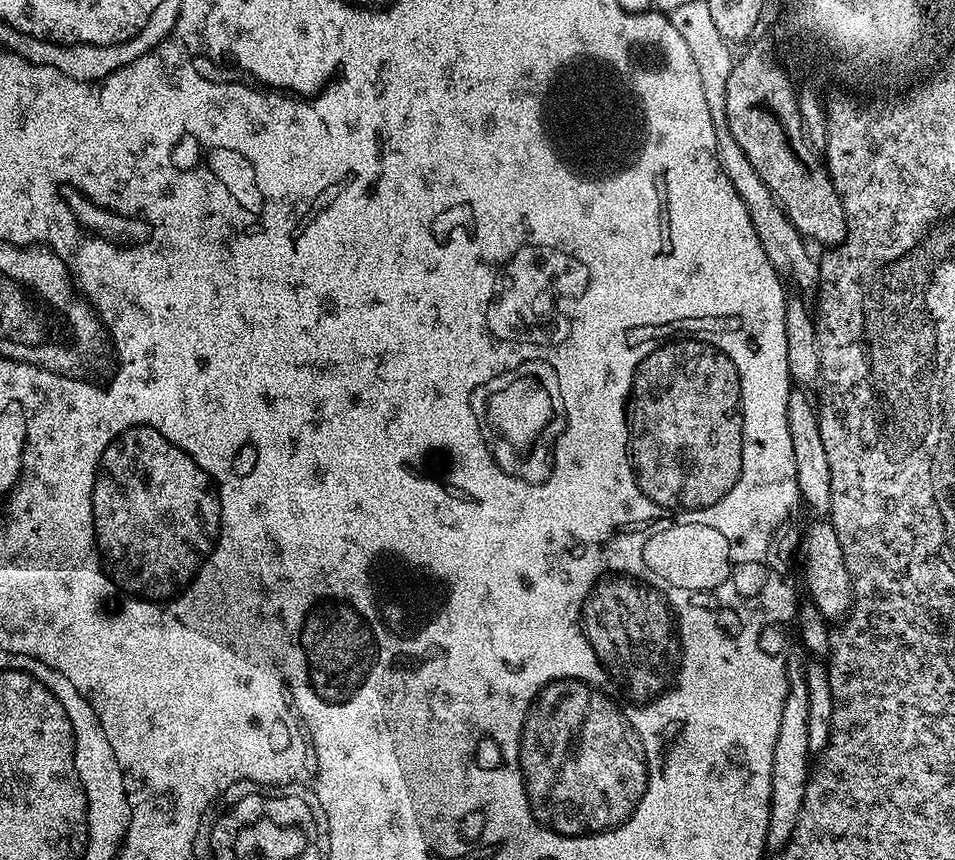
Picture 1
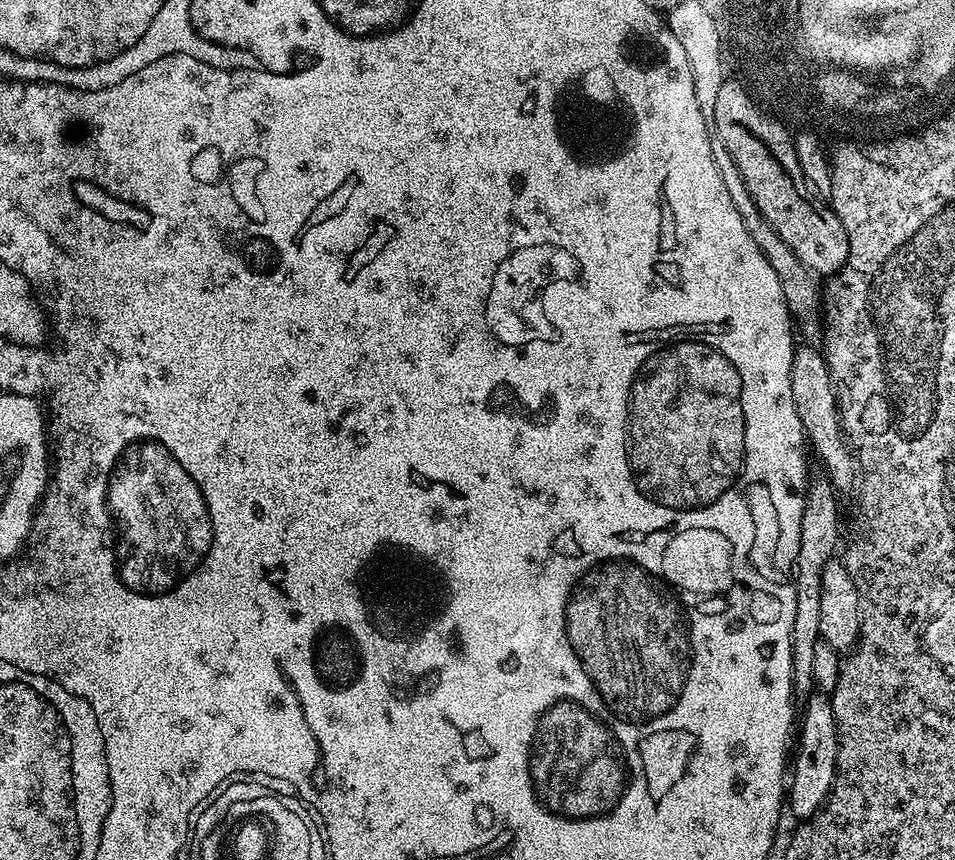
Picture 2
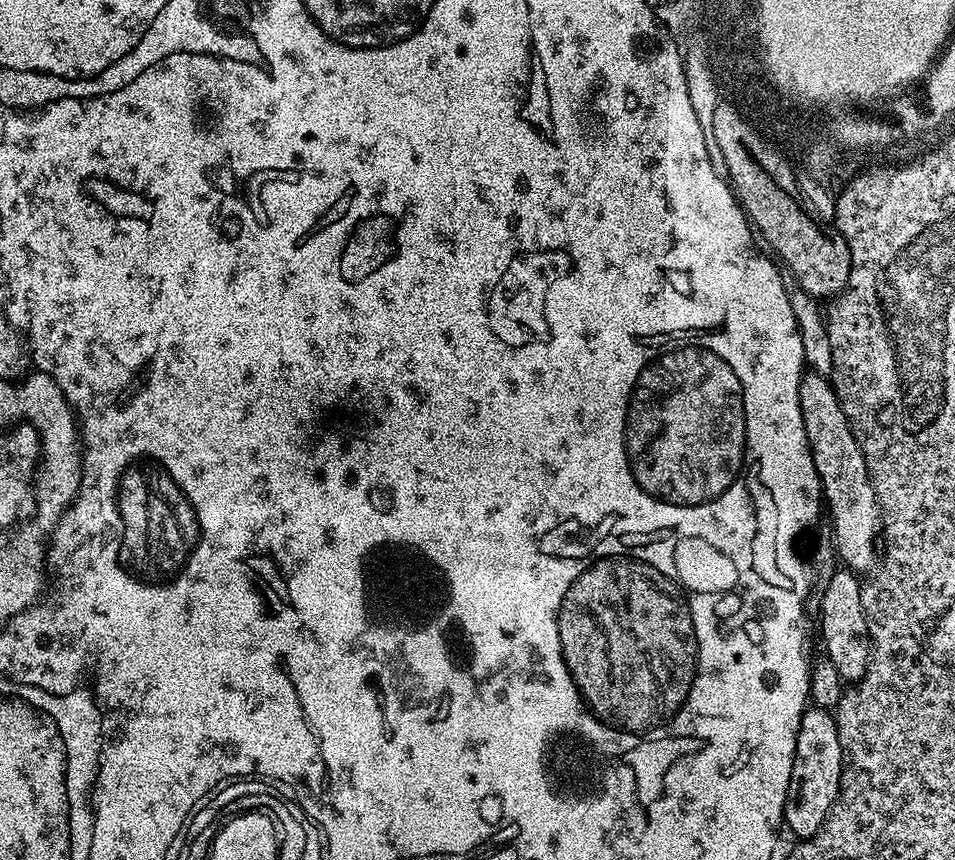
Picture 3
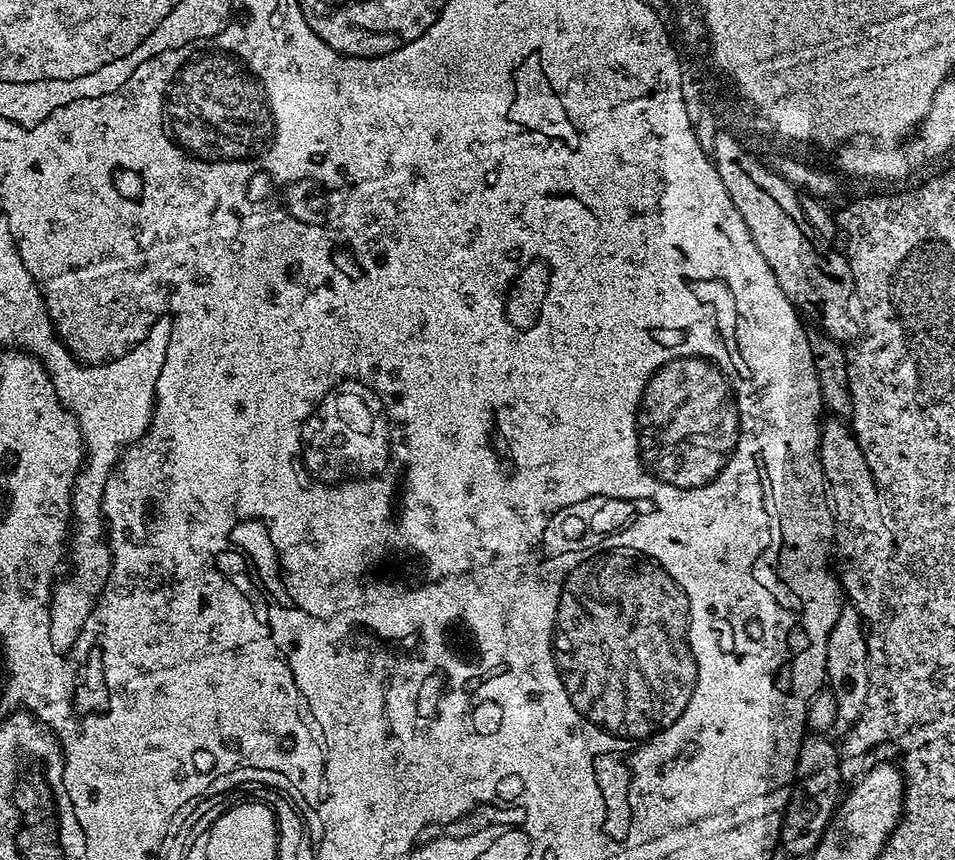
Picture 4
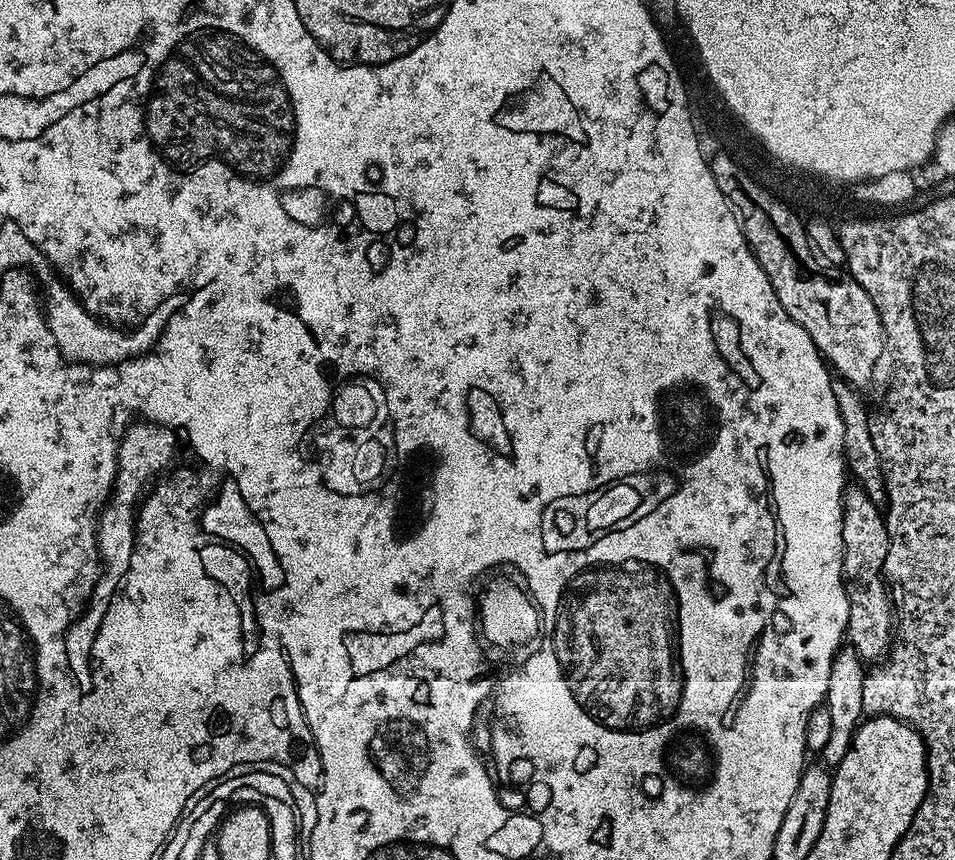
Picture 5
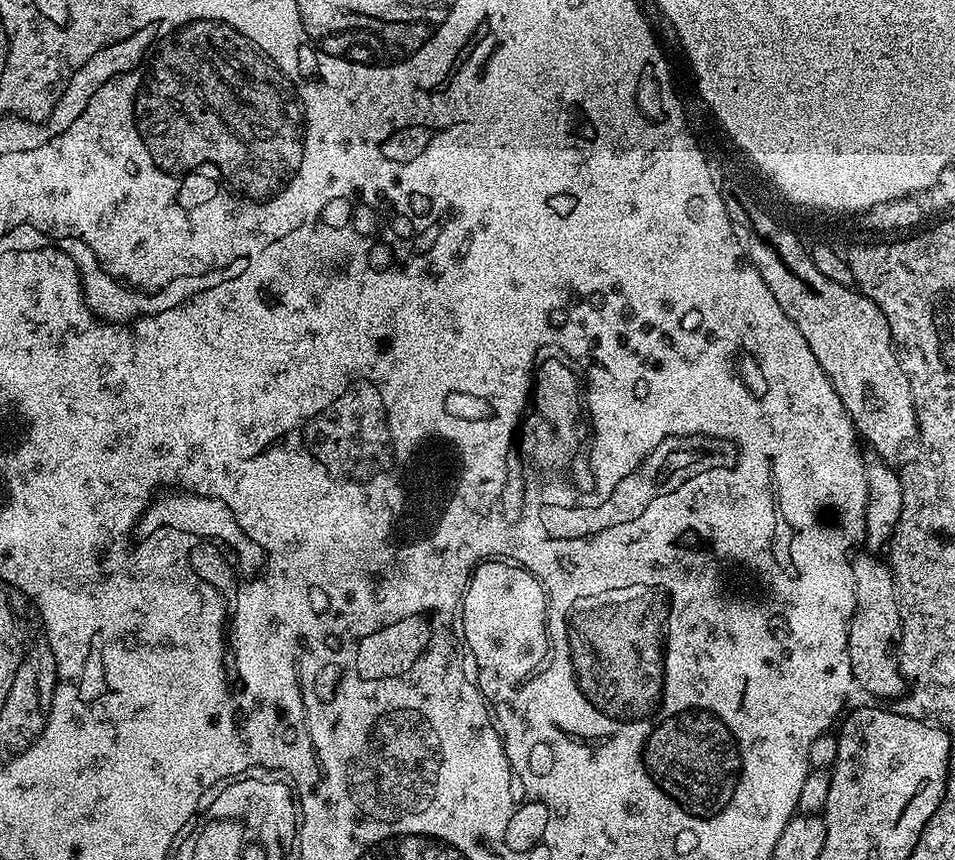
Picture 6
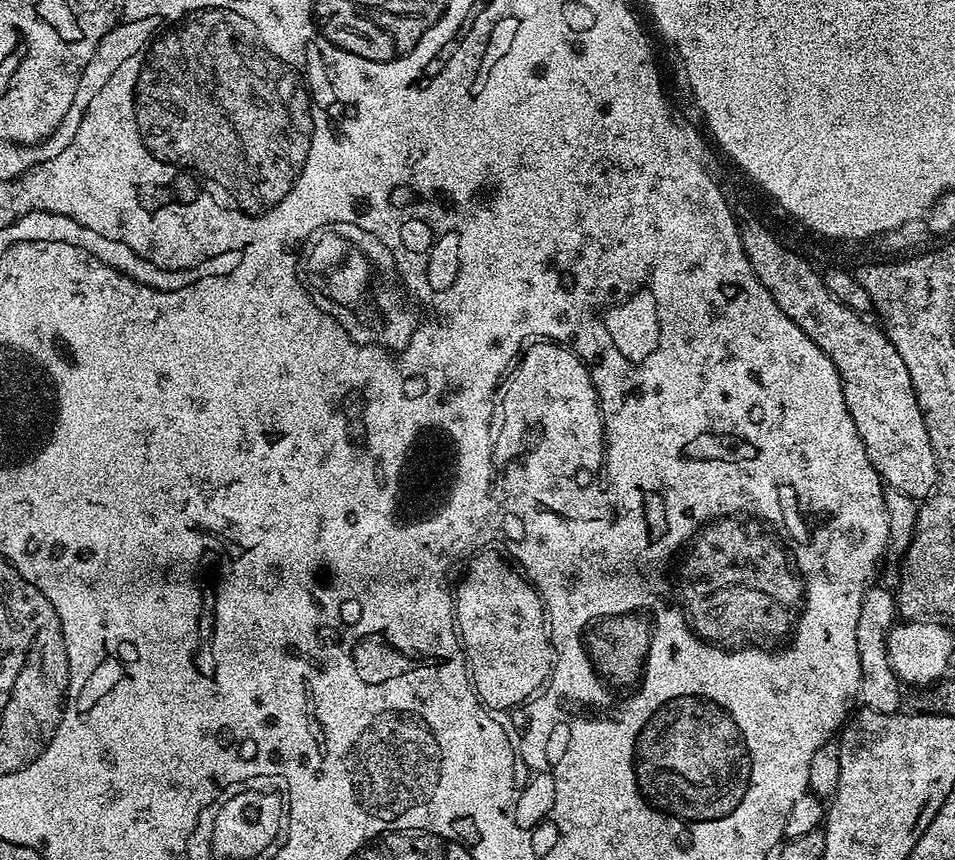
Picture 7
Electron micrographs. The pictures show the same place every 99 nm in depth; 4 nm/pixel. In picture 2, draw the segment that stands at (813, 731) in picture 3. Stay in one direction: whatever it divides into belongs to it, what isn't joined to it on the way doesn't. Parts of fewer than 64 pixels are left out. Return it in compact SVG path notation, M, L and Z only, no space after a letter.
M814 690L803 701L804 721L799 721L800 745L794 748L794 763L790 768L790 791L786 796L787 811L792 811L797 821L803 822L823 808L828 792L832 789L832 780L836 776L838 758L838 734L836 719L832 709L832 698L827 692Z

